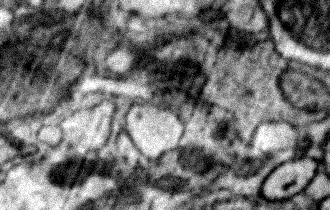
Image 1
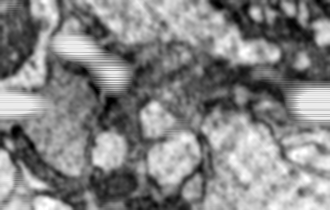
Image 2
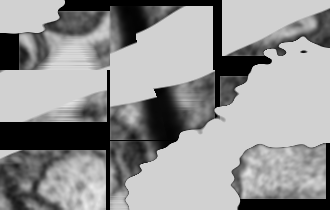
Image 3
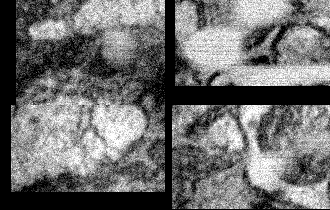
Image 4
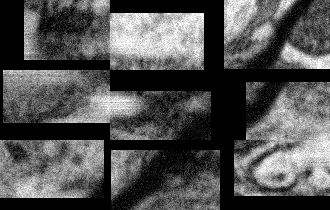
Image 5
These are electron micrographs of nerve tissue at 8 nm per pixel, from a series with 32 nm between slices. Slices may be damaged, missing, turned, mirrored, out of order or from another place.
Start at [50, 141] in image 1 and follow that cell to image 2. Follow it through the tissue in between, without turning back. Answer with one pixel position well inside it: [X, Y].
[311, 154]

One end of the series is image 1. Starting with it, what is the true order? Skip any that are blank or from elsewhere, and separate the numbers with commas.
1, 5, 4, 2, 3

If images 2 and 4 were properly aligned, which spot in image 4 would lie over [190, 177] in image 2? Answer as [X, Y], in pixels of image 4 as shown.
[99, 140]

